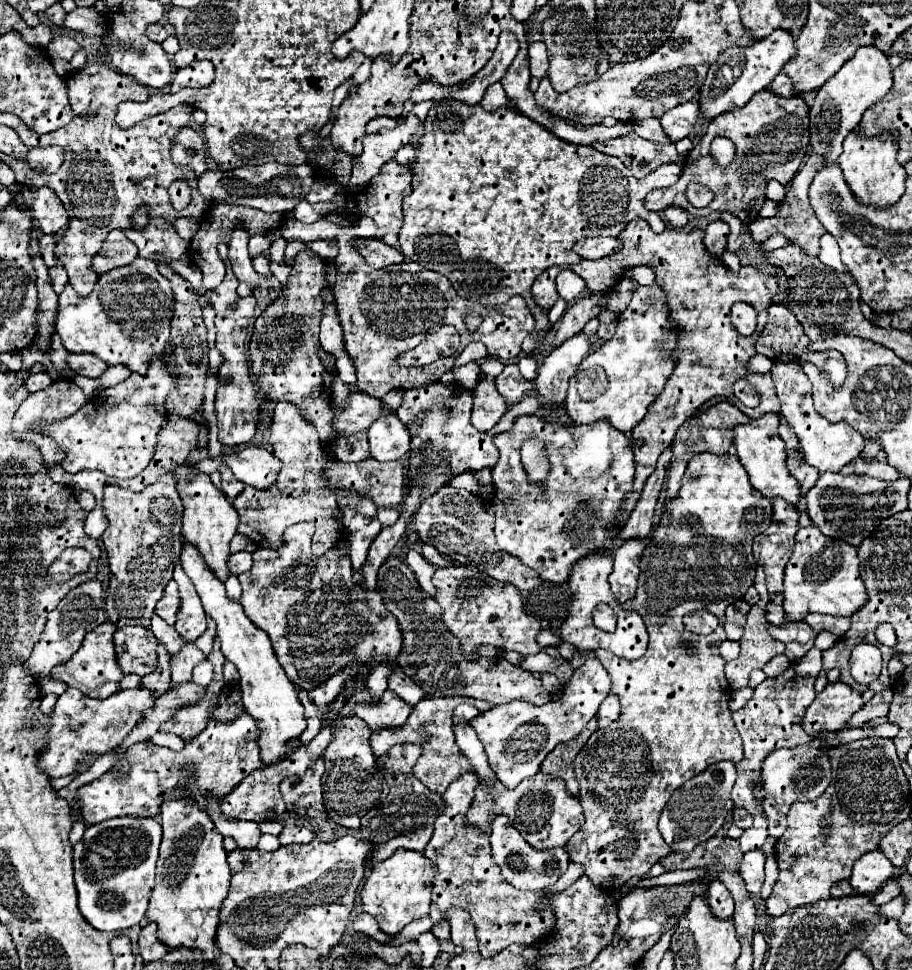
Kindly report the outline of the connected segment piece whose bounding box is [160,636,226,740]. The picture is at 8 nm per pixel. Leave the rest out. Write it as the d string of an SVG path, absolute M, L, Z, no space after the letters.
M218 636L214 638L214 648L212 652L208 654L208 660L212 662L214 666L214 680L210 684L210 692L208 696L204 696L200 702L196 704L186 704L182 708L176 710L176 714L166 720L162 726L160 726L160 732L172 732L176 736L180 736L182 740L190 740L194 736L198 736L206 724L210 722L208 720L208 712L212 712L218 704L218 696L224 688L224 678L222 678L222 664L226 662L222 650L220 650L220 644L218 644Z

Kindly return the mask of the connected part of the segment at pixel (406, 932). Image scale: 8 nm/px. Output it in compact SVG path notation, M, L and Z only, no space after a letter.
M426 916L426 918L422 918L422 920L414 920L414 922L410 922L400 934L396 934L396 936L392 938L390 944L402 944L402 942L416 940L422 932L428 932L430 928L432 928L432 920L430 920L430 916Z

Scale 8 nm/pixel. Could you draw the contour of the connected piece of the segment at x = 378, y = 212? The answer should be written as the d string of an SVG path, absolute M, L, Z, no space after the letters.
M390 160L382 166L382 172L376 174L368 186L364 188L346 188L344 194L348 196L346 198L346 204L344 208L336 210L336 212L330 212L326 218L334 224L342 222L344 218L350 218L350 220L358 220L362 216L368 216L374 220L374 224L378 226L378 232L374 238L384 238L388 232L398 232L400 226L402 226L402 200L404 196L408 196L412 192L410 188L410 182L412 182L412 168L410 166L400 166L398 162Z

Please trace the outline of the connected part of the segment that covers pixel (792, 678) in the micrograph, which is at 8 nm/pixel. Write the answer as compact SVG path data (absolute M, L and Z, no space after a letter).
M812 648L800 662L792 664L784 674L776 676L776 678L766 678L756 690L752 700L746 706L740 708L738 712L732 712L732 720L736 724L736 730L742 736L744 742L744 758L742 762L736 766L738 778L736 784L732 788L732 802L736 806L746 808L752 816L754 816L754 826L744 830L744 834L738 838L740 850L746 854L754 848L762 848L766 836L768 836L768 820L762 814L762 806L758 806L756 796L754 796L754 778L762 776L762 762L764 758L776 750L776 748L792 748L798 744L808 744L814 736L806 734L802 728L802 714L804 712L796 712L794 706L804 706L802 710L806 710L806 706L812 704L816 692L814 692L814 680L820 672L822 666L822 650Z

